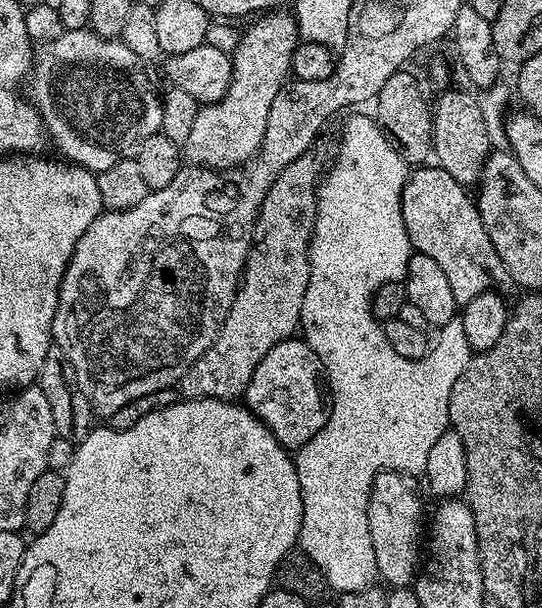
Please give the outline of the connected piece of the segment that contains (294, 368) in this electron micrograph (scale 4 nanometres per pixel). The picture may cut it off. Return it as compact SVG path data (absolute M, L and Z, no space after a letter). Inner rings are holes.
M300 337L274 345L274 349L262 357L258 369L254 369L254 377L250 377L250 385L244 390L242 399L283 447L299 449L306 445L306 441L326 425L330 410L324 366L318 353Z

